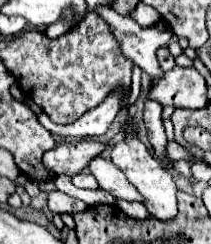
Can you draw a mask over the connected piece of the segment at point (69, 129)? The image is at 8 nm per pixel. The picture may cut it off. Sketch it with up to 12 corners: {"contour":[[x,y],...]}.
{"contour":[[118,93],[70,125],[50,121],[34,101],[25,103],[50,133],[78,139],[104,135],[120,111]]}

